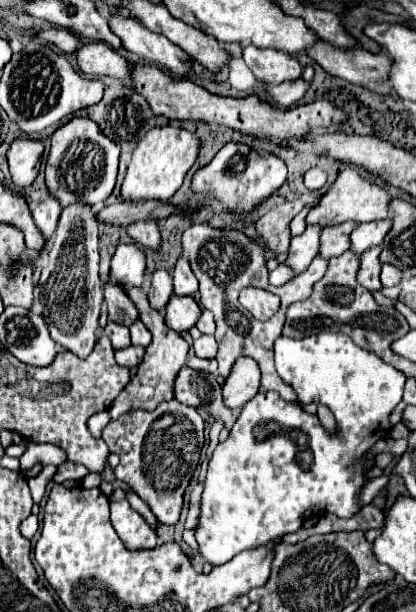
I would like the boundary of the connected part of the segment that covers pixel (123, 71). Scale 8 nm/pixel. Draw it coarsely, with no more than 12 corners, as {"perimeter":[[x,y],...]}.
{"perimeter":[[102,42],[76,50],[88,76],[126,80],[130,64]]}

